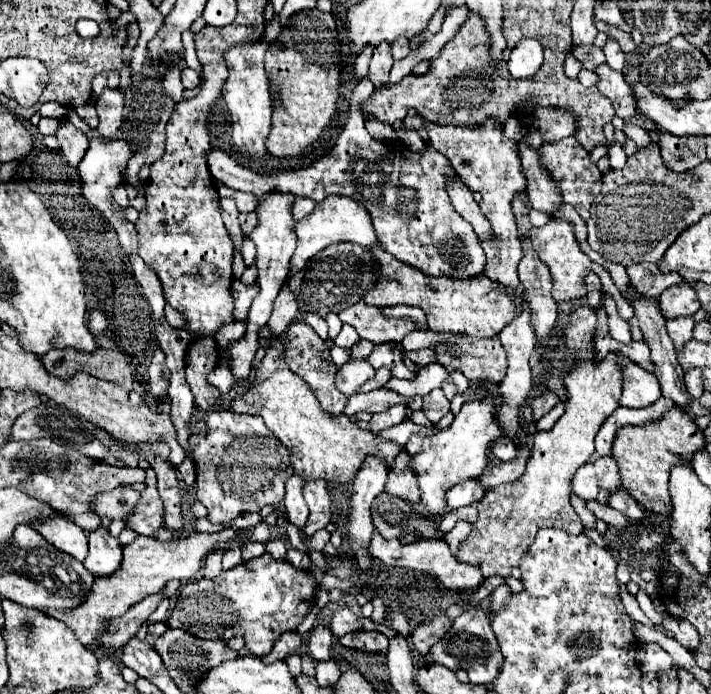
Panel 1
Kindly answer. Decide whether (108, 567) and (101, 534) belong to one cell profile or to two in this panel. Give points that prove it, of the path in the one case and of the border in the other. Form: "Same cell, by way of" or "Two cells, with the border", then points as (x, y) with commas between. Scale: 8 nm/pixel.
Same cell, by way of (103, 555)

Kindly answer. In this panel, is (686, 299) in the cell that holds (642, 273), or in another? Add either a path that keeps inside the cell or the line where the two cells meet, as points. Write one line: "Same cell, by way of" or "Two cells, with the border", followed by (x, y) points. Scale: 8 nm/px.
Two cells, with the border (658, 298), (666, 289), (668, 289), (668, 287), (671, 287), (672, 285), (679, 285), (681, 282), (684, 282)

